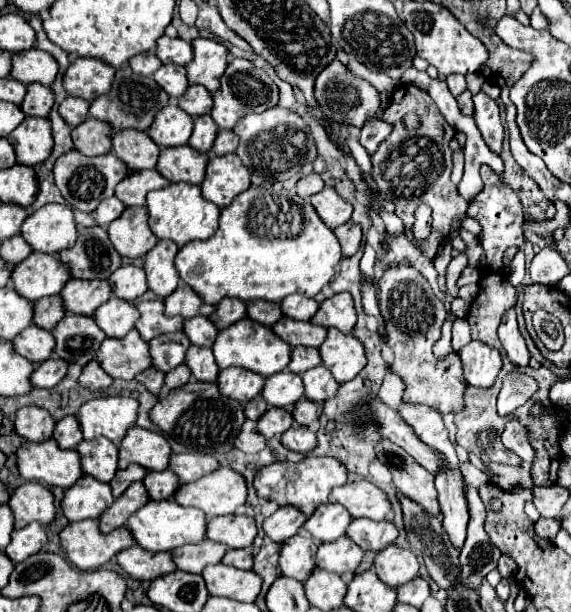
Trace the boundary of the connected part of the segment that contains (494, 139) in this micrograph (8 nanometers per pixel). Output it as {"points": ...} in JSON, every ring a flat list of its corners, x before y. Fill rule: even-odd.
{"points":[[479,91,477,95,473,95,473,103,475,103,473,117,475,117,475,123,477,123,485,143,489,145,489,149,493,153,499,153,501,143,503,143,503,125,499,119,497,101,493,101,489,95]]}

